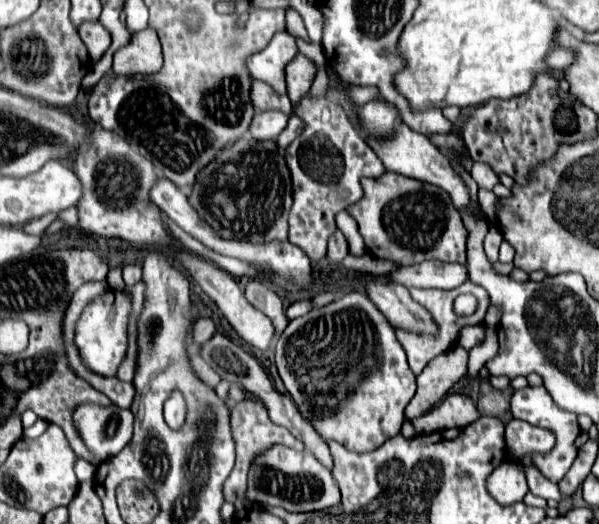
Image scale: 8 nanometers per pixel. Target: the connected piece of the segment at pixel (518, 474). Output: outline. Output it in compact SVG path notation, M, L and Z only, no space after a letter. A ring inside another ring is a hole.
M503 462L489 474L485 484L487 484L487 492L501 506L517 504L529 492L521 462Z

